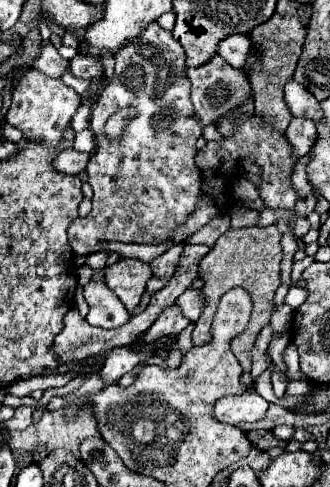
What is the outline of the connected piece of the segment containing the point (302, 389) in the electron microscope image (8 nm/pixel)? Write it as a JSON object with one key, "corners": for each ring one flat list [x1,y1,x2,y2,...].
{"corners":[[289,380,287,382,287,394,289,396,299,396,299,394,305,394,311,390,311,384,309,382,295,382,295,380]]}

